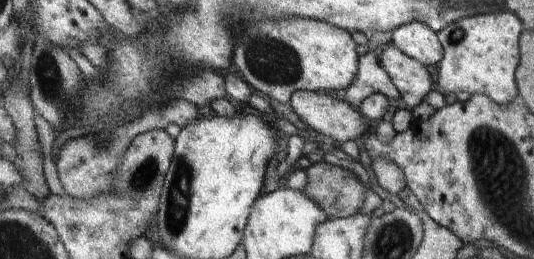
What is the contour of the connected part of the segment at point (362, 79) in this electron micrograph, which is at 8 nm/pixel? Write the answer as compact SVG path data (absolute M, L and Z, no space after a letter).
M369 48L358 59L358 71L354 81L346 88L345 102L355 108L373 93L383 93L393 100L400 97L400 92L379 59L375 57L373 50Z

